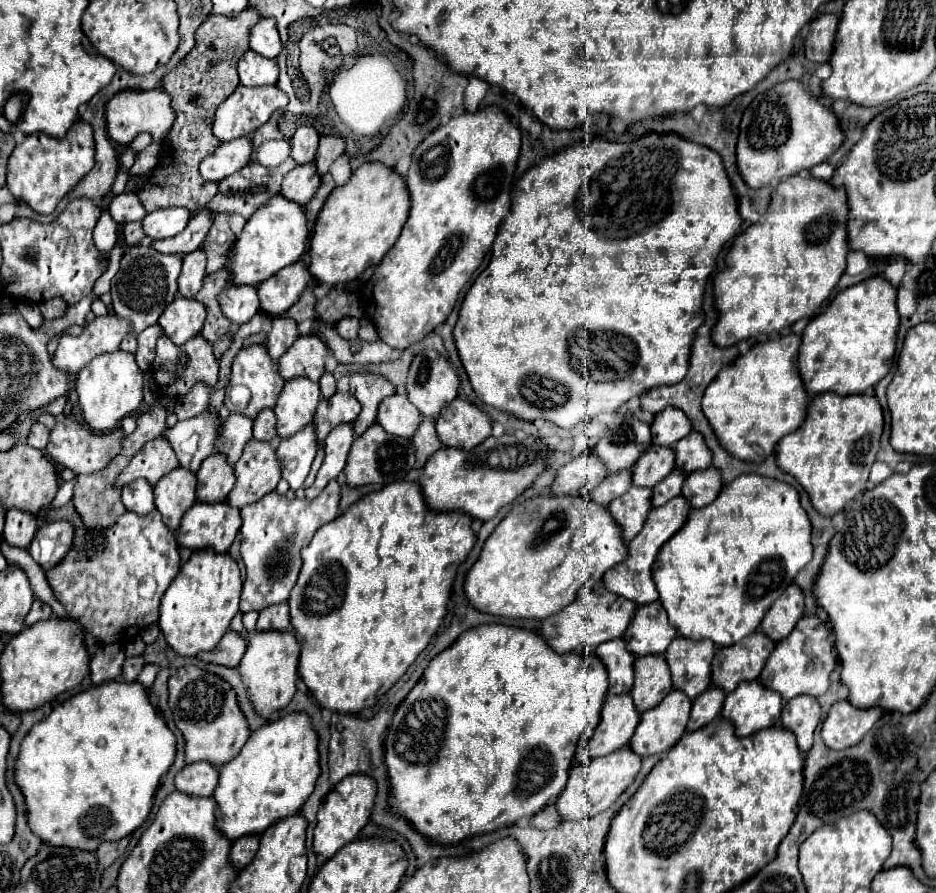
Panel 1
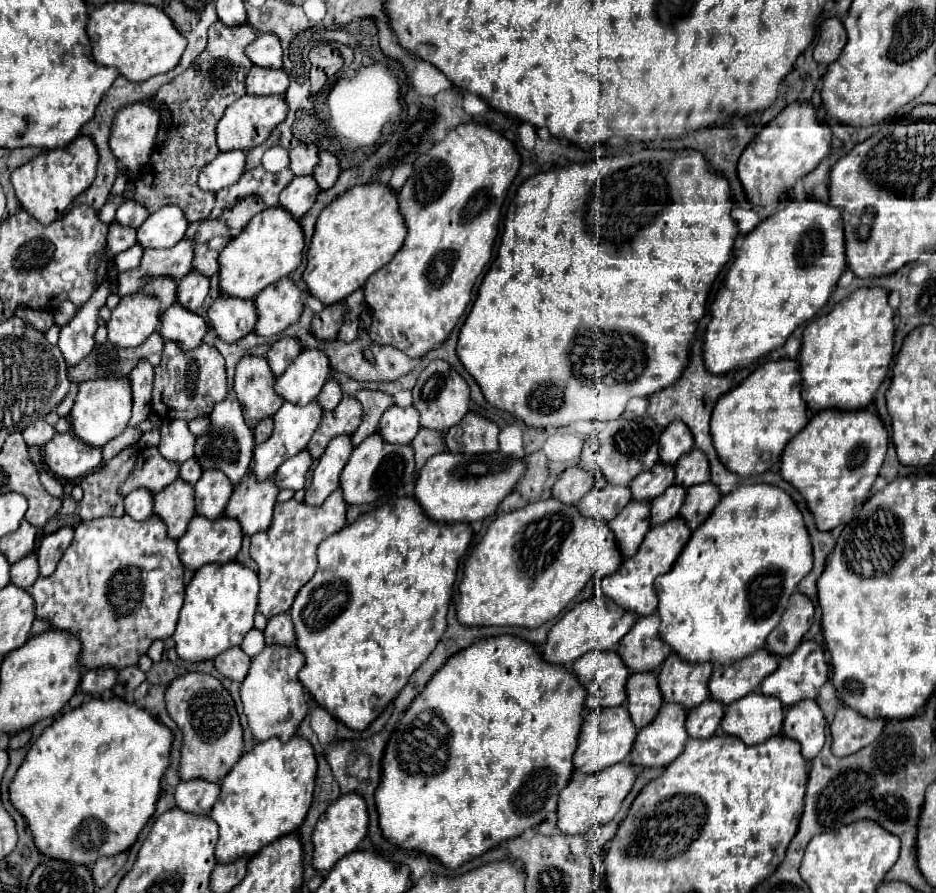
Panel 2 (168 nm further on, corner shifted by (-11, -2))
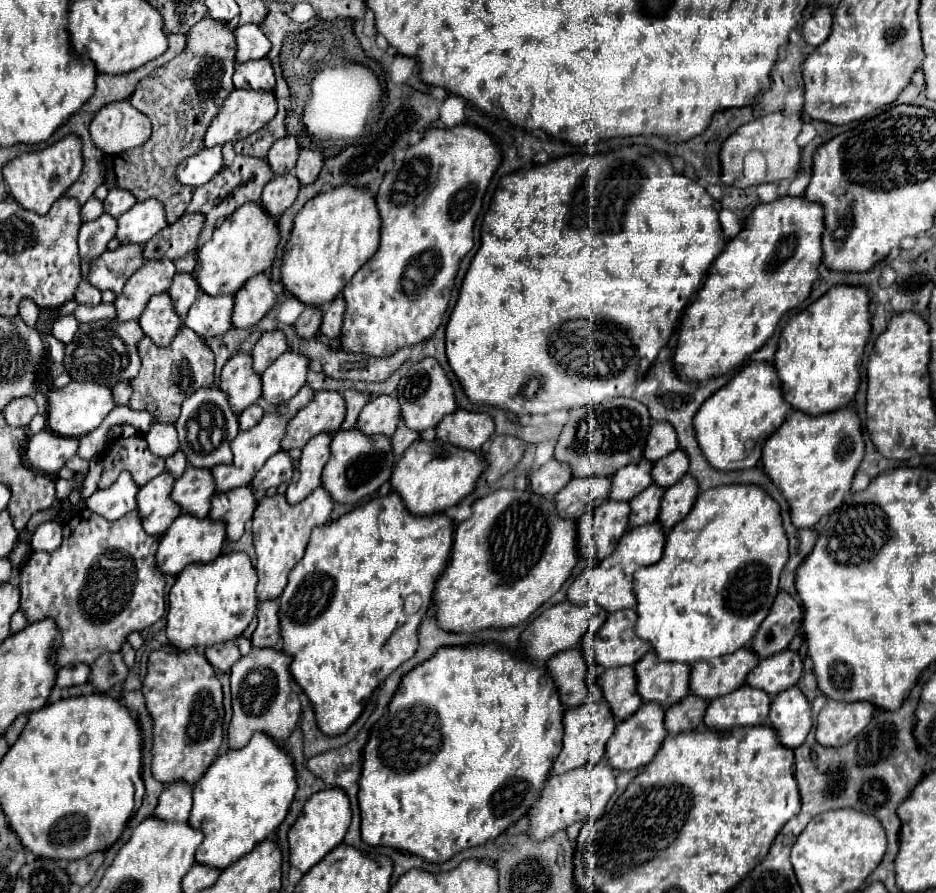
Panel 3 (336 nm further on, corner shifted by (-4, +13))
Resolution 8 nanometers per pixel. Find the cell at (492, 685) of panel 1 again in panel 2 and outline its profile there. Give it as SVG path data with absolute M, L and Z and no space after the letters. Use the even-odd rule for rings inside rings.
M500 635L500 637L482 639L474 643L474 647L468 647L466 651L452 655L446 661L446 665L434 673L434 677L418 695L418 699L414 699L414 703L404 711L402 719L398 721L398 727L394 729L384 749L382 779L380 779L380 787L376 789L378 823L384 839L388 839L400 849L426 853L438 863L442 863L444 867L456 869L462 863L468 863L474 857L480 857L482 853L486 853L488 849L500 845L502 841L518 837L526 829L534 829L536 825L540 825L550 813L556 811L558 795L562 787L566 787L566 783L570 781L570 775L574 769L572 765L574 747L578 745L578 727L582 727L582 719L584 719L582 699L586 699L586 691L582 691L582 685L578 685L578 679L570 675L570 669L554 667L552 663L546 663L542 655L536 651L536 647L520 637Z

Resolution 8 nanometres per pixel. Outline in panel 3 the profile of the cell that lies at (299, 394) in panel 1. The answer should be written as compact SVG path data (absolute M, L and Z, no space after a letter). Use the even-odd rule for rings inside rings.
M275 408L273 412L267 412L263 416L263 420L245 432L239 432L235 440L231 440L231 450L233 450L233 462L231 464L217 464L211 472L217 484L217 492L227 492L231 488L239 488L239 486L249 486L253 476L257 474L257 470L265 464L265 460L269 456L273 456L275 452L281 450L281 440L287 432L287 424L291 422L291 418L281 414L281 408Z

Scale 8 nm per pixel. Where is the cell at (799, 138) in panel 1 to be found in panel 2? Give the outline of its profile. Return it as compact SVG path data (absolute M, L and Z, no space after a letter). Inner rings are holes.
M790 103L760 131L760 139L756 135L738 159L738 179L748 203L752 207L766 207L786 197L796 181L816 169L816 165L830 153L830 141L830 127L816 119L816 111L810 103Z

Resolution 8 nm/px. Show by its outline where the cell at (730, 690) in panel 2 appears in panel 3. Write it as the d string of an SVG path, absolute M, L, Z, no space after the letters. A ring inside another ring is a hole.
M739 648L735 656L719 656L719 660L709 660L707 664L693 664L689 680L691 692L705 700L725 696L743 684L747 672L757 662L759 658L751 648Z

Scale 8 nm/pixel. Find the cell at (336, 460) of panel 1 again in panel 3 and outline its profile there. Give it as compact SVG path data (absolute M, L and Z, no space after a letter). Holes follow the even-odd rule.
M315 436L315 440L309 440L303 448L301 460L299 460L299 480L291 482L287 488L287 500L289 504L301 502L305 496L309 496L319 486L319 476L323 472L323 464L331 460L331 436Z

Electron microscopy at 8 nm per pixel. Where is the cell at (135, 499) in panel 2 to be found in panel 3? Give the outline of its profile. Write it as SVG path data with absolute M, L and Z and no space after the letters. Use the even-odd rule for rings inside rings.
M123 472L119 480L111 484L111 488L97 490L85 500L85 504L89 510L97 512L107 520L119 520L121 516L137 508L137 492L139 486L135 484L135 480L131 480L131 474Z

